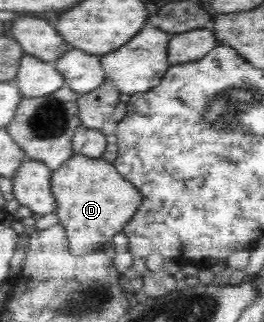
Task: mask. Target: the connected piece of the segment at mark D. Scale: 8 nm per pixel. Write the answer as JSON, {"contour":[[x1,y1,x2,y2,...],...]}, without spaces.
{"contour":[[74,155,52,172,51,191,57,203,55,213,65,227,69,251,75,256,93,253,113,241,143,202,139,190,119,174,114,163,84,155]]}

